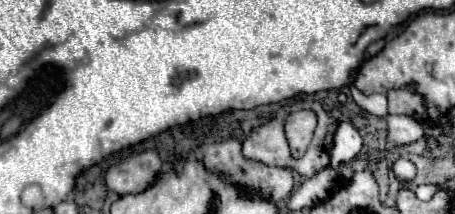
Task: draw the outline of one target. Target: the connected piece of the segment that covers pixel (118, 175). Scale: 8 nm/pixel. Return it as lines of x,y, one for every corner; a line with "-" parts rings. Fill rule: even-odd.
154,150
130,154
104,170
104,182
116,194
134,194
146,190
160,172
162,162

